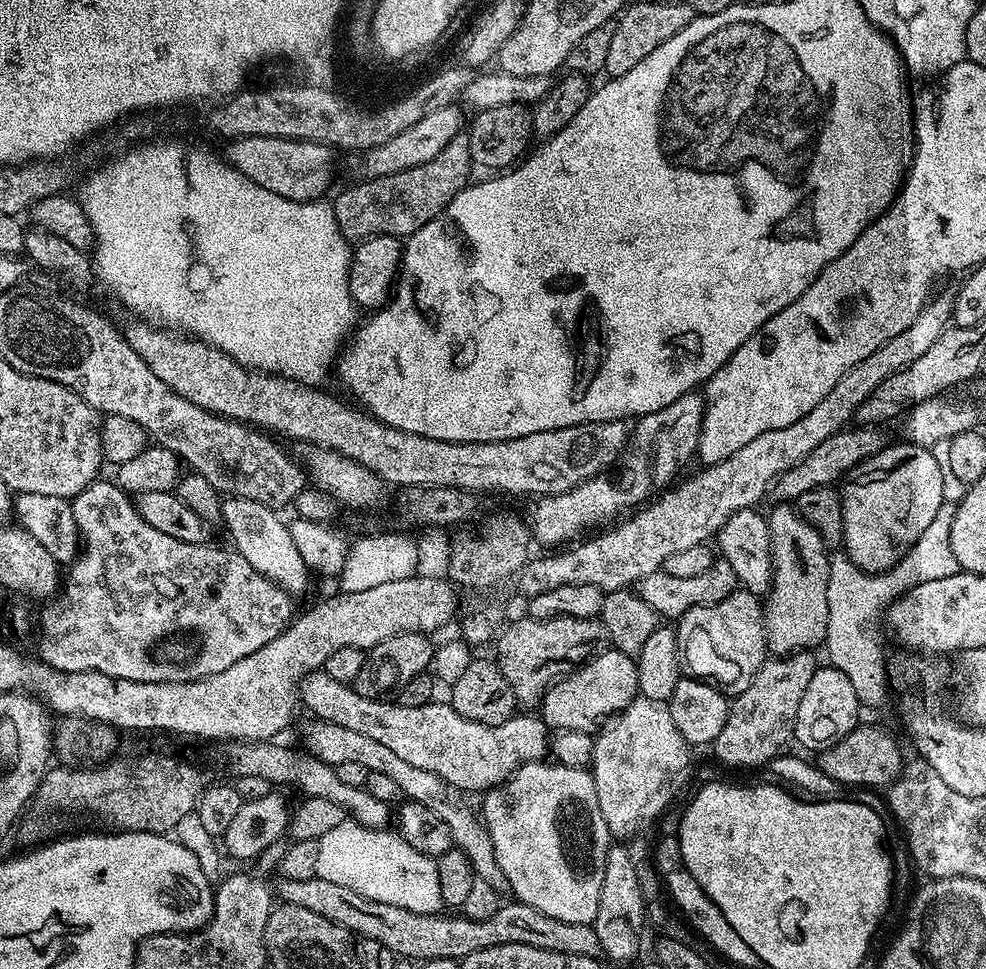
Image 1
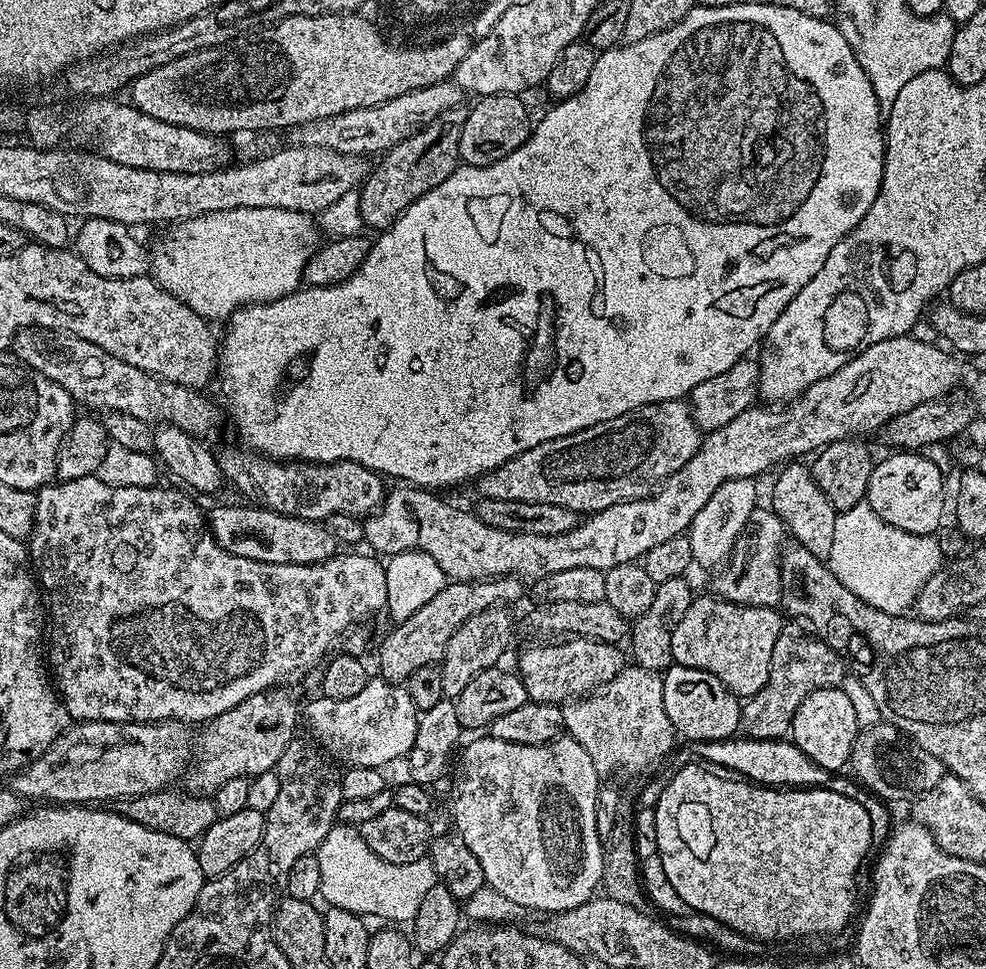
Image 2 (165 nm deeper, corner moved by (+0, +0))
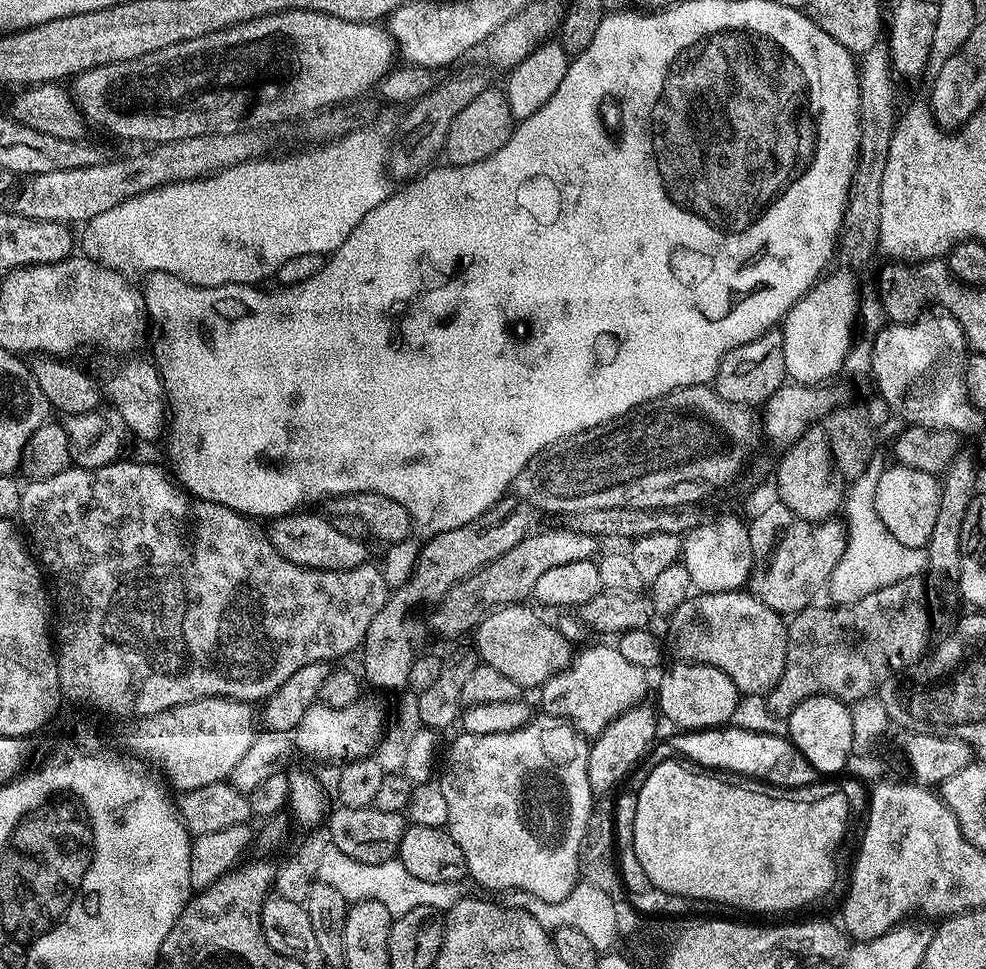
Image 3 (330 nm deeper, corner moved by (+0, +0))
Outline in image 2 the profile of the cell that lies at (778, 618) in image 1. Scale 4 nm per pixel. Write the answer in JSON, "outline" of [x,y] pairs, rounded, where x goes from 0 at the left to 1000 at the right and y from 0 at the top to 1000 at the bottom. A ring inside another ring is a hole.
{"outline":[[[799,477],[787,489],[787,496],[783,499],[781,523],[795,540],[798,552],[806,560],[817,563],[822,572],[833,576],[840,575],[842,559],[846,559],[846,539],[850,529],[842,514],[838,514],[838,510],[830,502],[830,497],[826,497],[823,482],[815,477]]]}

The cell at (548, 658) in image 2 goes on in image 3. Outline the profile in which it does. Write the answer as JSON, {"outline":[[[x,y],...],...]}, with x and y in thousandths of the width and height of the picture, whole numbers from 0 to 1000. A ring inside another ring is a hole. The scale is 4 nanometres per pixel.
{"outline":[[[534,622],[518,623],[498,632],[483,649],[482,676],[488,682],[508,696],[513,696],[529,712],[547,711],[561,695],[576,685],[582,675],[582,669],[574,657],[567,652],[563,643],[555,642],[543,632],[543,626],[535,627]],[[487,676],[487,677],[486,677]]]}

